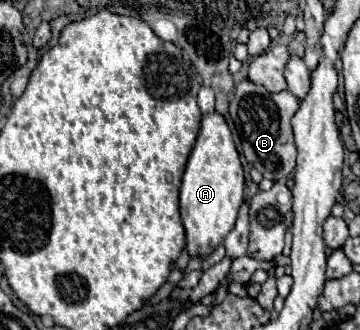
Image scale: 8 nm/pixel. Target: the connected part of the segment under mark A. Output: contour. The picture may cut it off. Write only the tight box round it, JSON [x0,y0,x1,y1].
[180,113,244,257]

